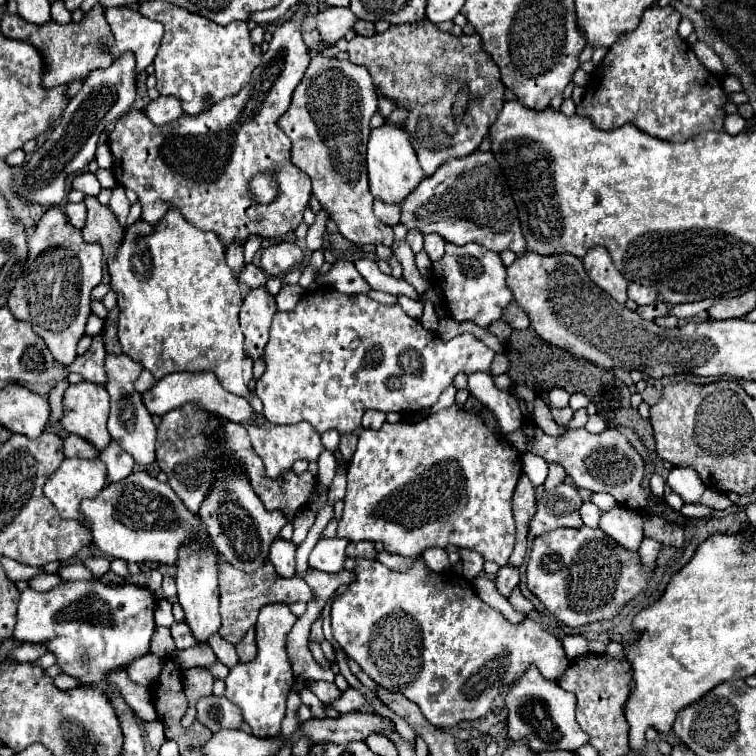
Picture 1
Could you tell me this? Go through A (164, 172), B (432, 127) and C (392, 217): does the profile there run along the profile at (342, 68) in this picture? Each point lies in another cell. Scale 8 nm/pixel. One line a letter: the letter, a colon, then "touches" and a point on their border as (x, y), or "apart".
A: touches (287, 135)
B: touches (369, 75)
C: touches (377, 217)

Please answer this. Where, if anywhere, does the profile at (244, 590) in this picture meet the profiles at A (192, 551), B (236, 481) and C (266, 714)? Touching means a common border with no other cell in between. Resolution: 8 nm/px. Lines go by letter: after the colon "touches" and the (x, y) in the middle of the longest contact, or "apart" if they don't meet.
A: touches (218, 600)
B: touches (242, 569)
C: touches (266, 605)

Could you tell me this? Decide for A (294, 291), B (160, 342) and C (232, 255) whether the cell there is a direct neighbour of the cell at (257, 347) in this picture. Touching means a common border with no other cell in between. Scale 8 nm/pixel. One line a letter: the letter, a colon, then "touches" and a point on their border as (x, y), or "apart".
A: touches (275, 304)
B: touches (241, 328)
C: apart

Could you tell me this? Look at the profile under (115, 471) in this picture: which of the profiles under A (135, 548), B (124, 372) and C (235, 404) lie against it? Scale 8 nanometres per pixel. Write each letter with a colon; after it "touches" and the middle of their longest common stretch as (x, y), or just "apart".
A: touches (121, 480)
B: touches (123, 449)
C: apart

